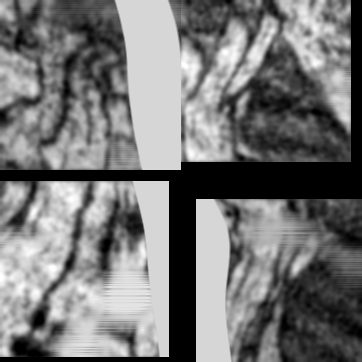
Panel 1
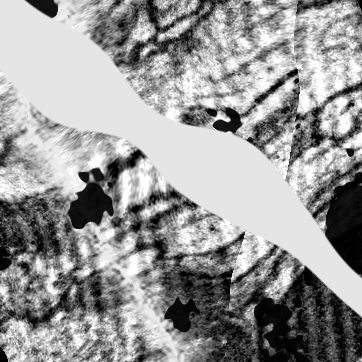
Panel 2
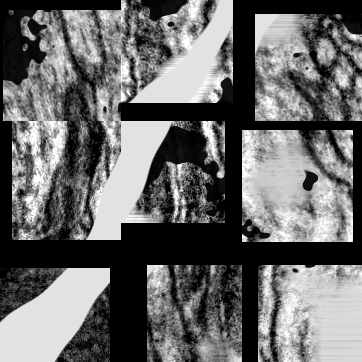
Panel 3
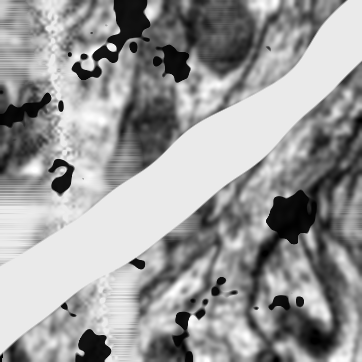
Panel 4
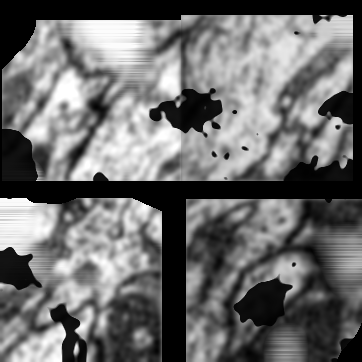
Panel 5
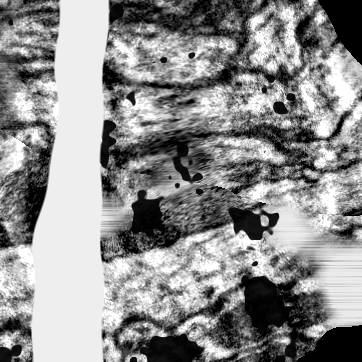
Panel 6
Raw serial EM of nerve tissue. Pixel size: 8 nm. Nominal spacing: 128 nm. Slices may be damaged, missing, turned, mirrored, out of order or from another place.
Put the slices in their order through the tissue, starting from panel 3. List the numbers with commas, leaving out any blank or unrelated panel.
3, 1, 2, 5, 6, 4

